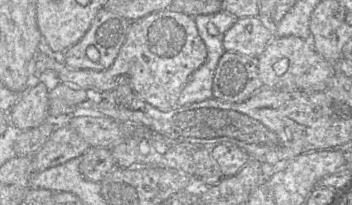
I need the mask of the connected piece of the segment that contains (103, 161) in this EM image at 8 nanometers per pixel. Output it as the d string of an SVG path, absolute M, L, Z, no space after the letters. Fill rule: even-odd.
M90 147L80 157L80 172L92 182L101 183L117 167L111 148Z

